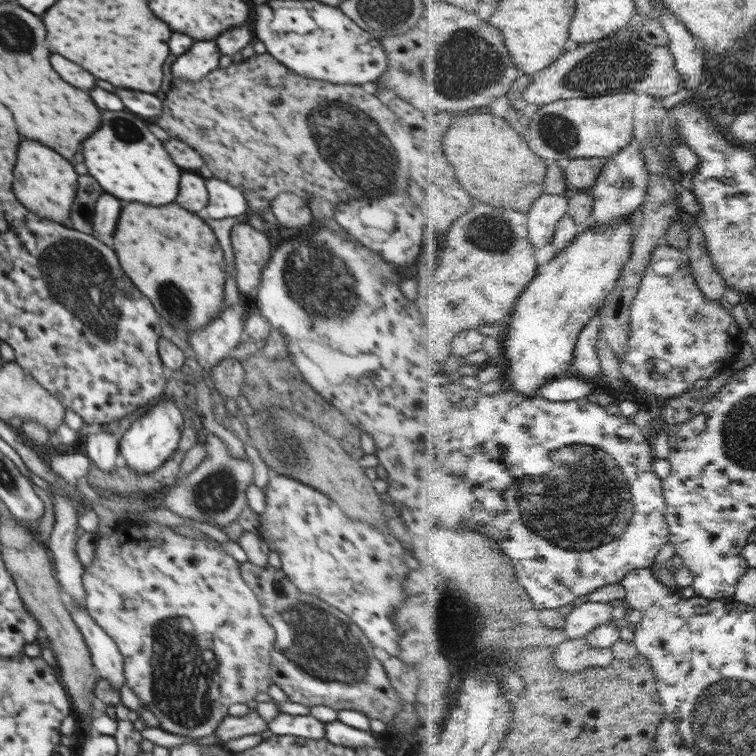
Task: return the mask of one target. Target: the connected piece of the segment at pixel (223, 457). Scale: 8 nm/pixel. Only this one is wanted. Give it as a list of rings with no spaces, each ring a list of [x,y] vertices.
[[[214,434],[207,436],[205,447],[206,459],[191,475],[175,480],[172,490],[163,496],[161,506],[186,520],[224,528],[248,506],[247,488],[253,482],[254,468],[248,458],[241,460],[230,455]]]

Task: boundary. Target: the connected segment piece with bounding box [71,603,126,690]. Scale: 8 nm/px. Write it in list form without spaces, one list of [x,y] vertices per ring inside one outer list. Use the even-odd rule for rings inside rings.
[[[71,603],[72,618],[83,634],[85,643],[89,647],[93,665],[100,678],[120,689],[126,682],[124,676],[124,661],[118,645],[100,628],[99,624],[88,614],[86,608]]]

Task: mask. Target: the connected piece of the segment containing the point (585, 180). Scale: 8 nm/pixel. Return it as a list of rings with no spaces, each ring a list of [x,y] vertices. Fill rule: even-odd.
[[[574,158],[565,164],[566,180],[575,190],[591,191],[608,161],[607,158]]]

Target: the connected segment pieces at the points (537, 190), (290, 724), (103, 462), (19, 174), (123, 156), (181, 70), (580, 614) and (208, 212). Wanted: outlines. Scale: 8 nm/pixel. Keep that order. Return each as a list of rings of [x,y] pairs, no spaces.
[[[488,112],[457,115],[447,120],[443,136],[445,153],[476,201],[529,213],[547,192],[549,166],[520,133],[506,118]]]
[[[279,712],[267,725],[274,735],[320,740],[325,738],[325,723],[313,715],[290,715]]]
[[[104,424],[86,428],[85,447],[90,461],[101,471],[113,473],[119,465],[119,440],[104,428]]]
[[[24,140],[18,148],[18,166],[14,168],[14,184],[12,191],[15,197],[40,218],[47,218],[64,225],[69,217],[72,203],[77,193],[79,174],[72,164],[64,160],[54,150],[46,148],[40,142]]]
[[[104,112],[102,126],[82,144],[82,152],[88,174],[96,178],[104,192],[120,200],[164,206],[178,196],[180,168],[166,154],[162,142],[148,130],[146,122],[130,112]]]
[[[196,40],[196,44],[172,64],[172,74],[186,81],[202,80],[219,67],[221,56],[215,40]]]
[[[588,601],[575,609],[568,616],[567,630],[570,640],[587,637],[603,624],[614,623],[614,606],[608,602]]]
[[[216,177],[205,179],[205,187],[209,194],[208,204],[205,206],[204,216],[214,220],[223,218],[243,217],[248,213],[243,191]]]

